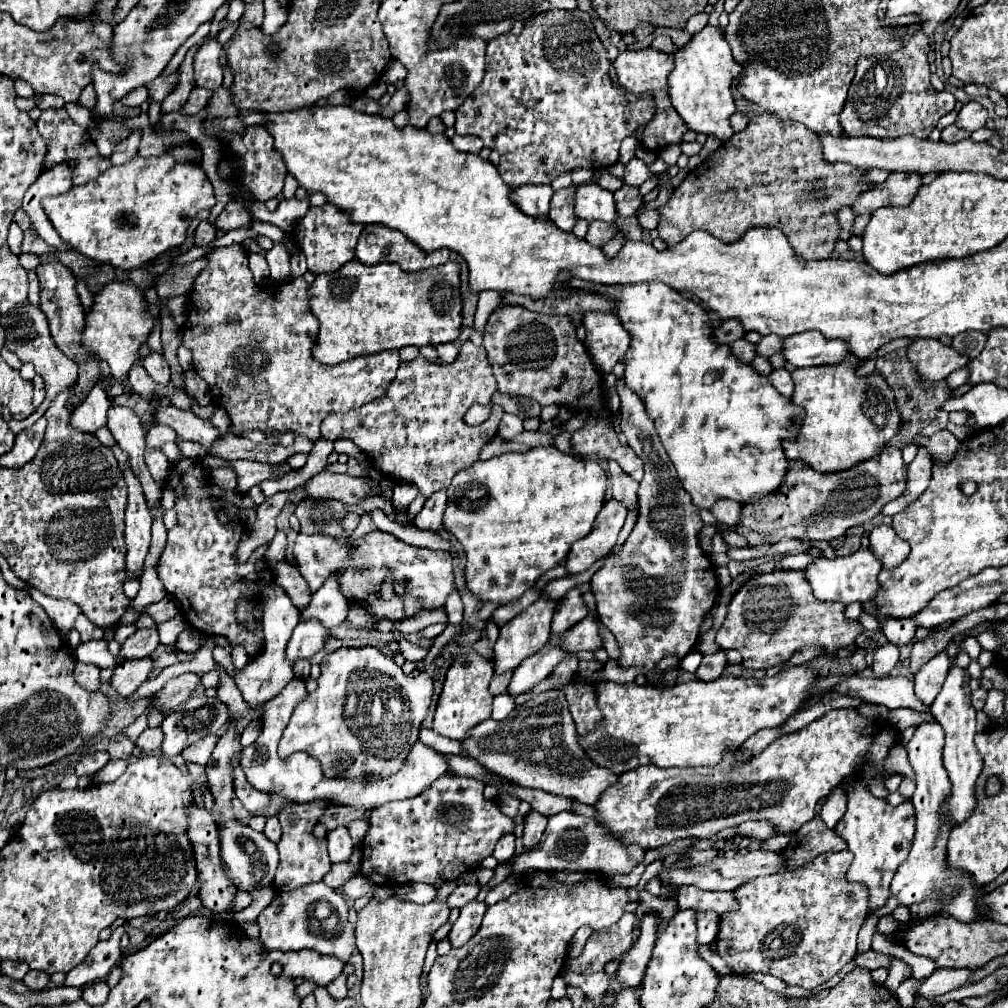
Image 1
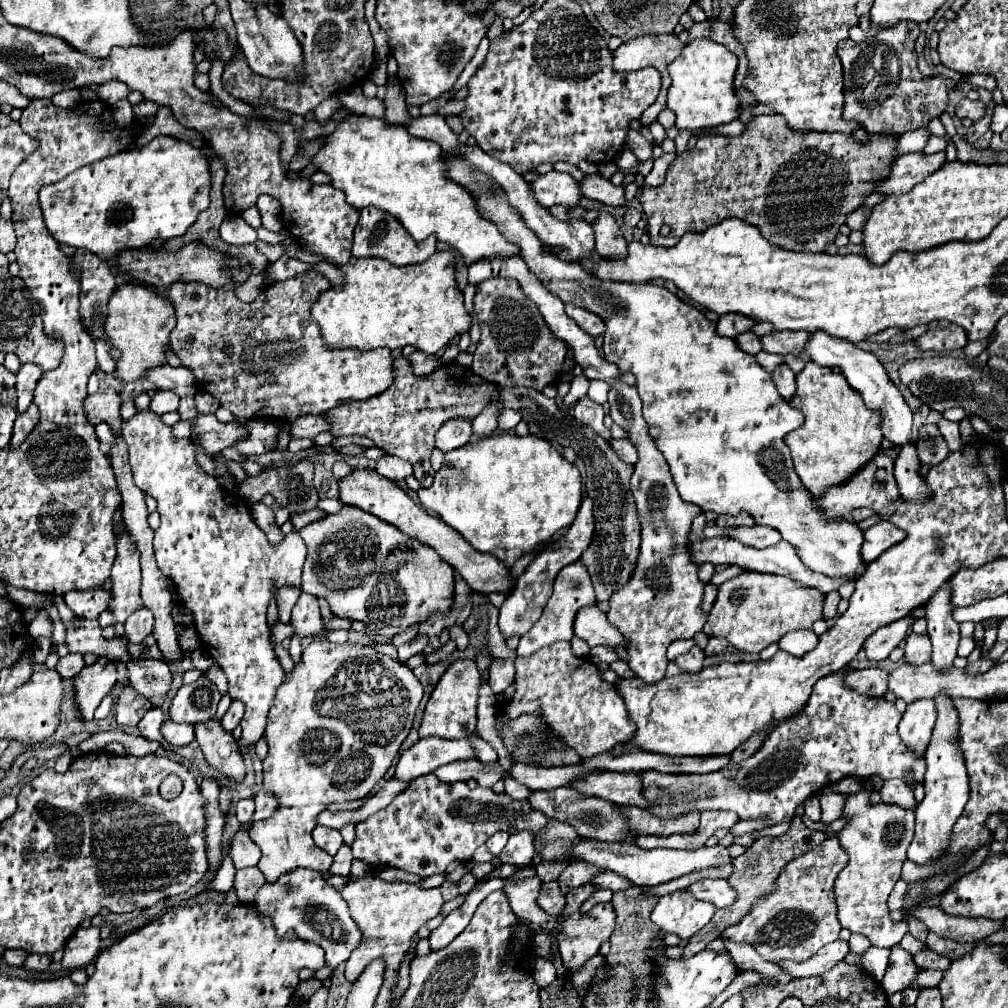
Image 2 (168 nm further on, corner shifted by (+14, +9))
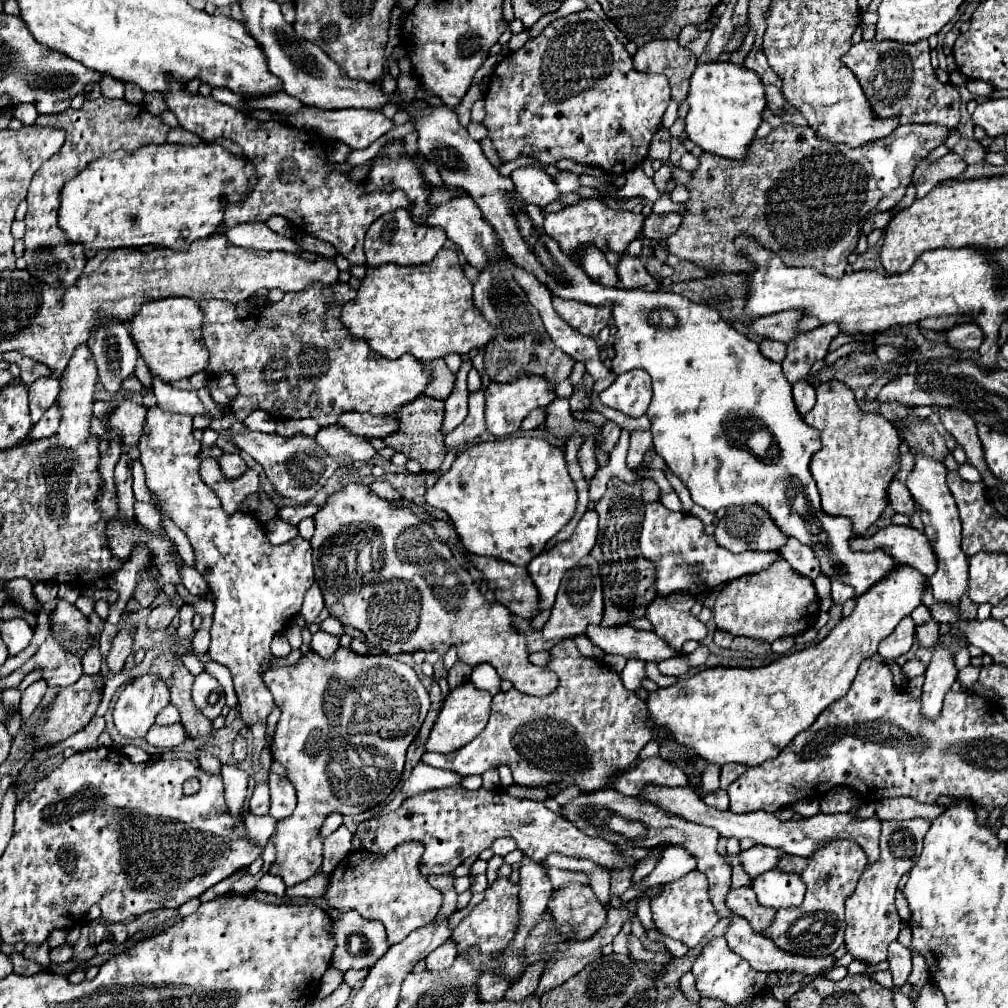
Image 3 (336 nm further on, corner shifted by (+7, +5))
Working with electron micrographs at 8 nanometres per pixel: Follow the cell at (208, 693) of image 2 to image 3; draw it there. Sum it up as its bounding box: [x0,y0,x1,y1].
[192,673,226,719]

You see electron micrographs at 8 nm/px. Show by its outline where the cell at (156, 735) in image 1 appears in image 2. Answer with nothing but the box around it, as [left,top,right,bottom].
[137,707,165,741]

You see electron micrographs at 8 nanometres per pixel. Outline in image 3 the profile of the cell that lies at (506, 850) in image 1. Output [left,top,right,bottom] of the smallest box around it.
[492,837,516,857]

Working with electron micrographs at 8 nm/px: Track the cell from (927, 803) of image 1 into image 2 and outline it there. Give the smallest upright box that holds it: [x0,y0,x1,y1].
[899,699,937,755]

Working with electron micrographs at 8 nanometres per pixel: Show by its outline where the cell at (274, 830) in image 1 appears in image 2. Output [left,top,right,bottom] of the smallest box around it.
[253,791,279,821]

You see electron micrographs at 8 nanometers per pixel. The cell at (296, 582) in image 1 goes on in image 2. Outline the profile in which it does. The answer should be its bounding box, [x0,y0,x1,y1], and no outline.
[277,589,301,623]

